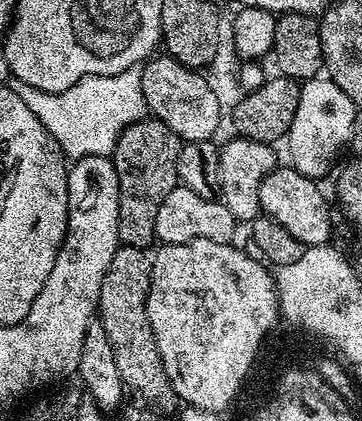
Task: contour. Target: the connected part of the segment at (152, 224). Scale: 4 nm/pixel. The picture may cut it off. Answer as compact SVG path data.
M143 119L135 121L133 125L129 125L125 131L118 136L118 141L114 144L114 152L112 160L116 171L118 172L118 190L120 191L120 219L118 220L118 240L122 245L131 245L137 249L149 250L150 244L155 244L156 238L154 232L156 231L156 213L160 207L160 203L164 203L166 196L180 184L178 179L178 152L182 150L183 142L179 137L171 131L164 122L157 119Z

